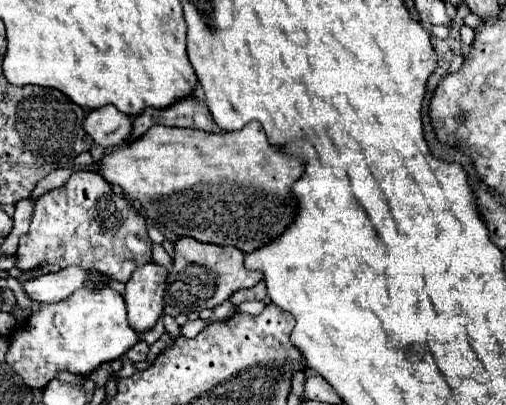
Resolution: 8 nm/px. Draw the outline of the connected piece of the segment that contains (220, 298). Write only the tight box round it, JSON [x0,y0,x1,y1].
[164,237,262,317]

